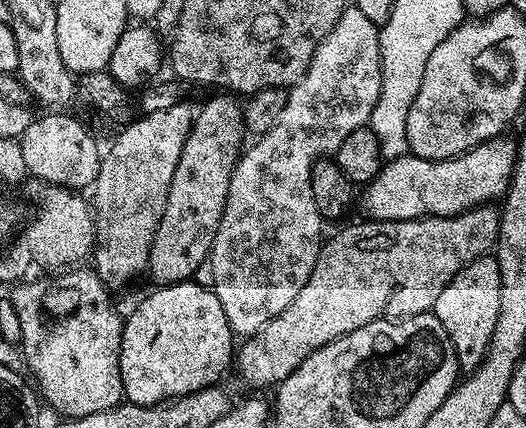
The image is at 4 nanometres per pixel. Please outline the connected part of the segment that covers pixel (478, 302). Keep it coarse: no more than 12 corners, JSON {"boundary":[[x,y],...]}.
{"boundary":[[487,254],[461,268],[432,315],[458,367],[475,372],[500,314],[500,270]]}

